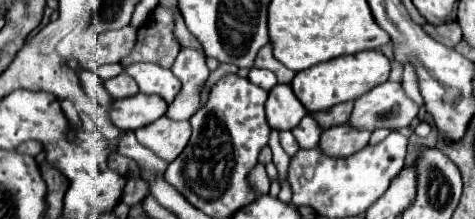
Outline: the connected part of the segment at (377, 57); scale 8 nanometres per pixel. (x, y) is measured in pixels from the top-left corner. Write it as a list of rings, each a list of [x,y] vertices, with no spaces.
[[[360,51],[354,55],[344,55],[336,57],[332,61],[314,65],[306,71],[296,73],[292,79],[292,91],[298,97],[298,101],[306,107],[308,113],[318,113],[324,109],[330,109],[338,103],[358,99],[364,93],[368,93],[374,85],[380,85],[388,81],[390,75],[390,61],[382,51]]]

